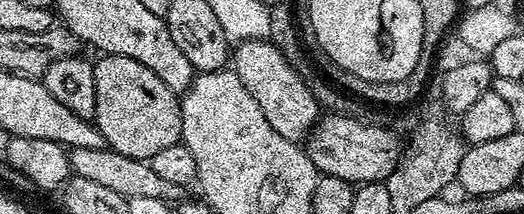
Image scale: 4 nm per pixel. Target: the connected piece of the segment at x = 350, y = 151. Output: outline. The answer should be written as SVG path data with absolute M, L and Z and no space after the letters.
M325 113L306 139L306 153L320 174L338 176L353 184L384 182L402 157L402 138L384 124L359 122L344 114Z

